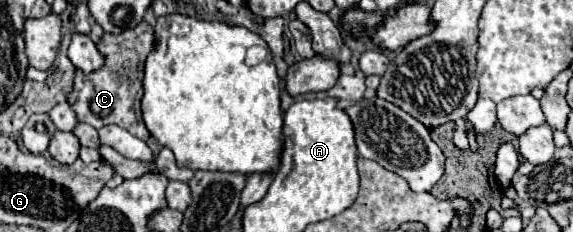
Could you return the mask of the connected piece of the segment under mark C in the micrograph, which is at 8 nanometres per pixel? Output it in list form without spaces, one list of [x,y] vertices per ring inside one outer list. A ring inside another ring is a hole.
[[[142,20],[136,28],[124,30],[120,34],[104,34],[98,42],[98,52],[104,56],[104,66],[90,74],[76,70],[74,86],[68,92],[68,104],[74,108],[78,122],[86,122],[94,128],[102,128],[108,124],[116,124],[126,128],[130,134],[148,142],[150,132],[142,124],[138,98],[142,94],[142,78],[144,78],[144,62],[154,48],[154,26]]]

